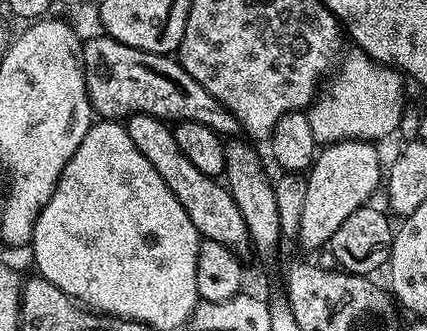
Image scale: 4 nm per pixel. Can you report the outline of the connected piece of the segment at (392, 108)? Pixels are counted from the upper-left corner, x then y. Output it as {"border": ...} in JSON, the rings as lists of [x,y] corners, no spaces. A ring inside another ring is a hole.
{"border":[[[353,52],[343,58],[339,69],[333,74],[329,82],[329,99],[318,99],[307,112],[317,144],[327,145],[352,139],[378,143],[398,130],[406,109],[401,72],[376,63],[364,52]]]}

